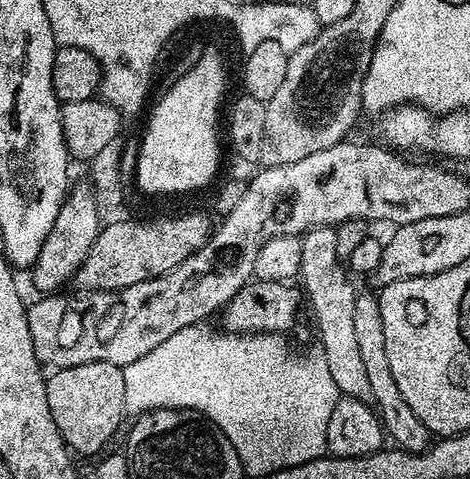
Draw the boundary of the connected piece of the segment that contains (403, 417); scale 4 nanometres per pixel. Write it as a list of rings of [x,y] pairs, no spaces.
[[[357,292],[354,299],[354,332],[362,360],[366,362],[366,375],[370,378],[370,391],[374,408],[384,426],[384,432],[392,437],[397,446],[406,453],[422,453],[433,444],[434,434],[410,411],[406,399],[402,399],[402,391],[398,391],[398,383],[394,383],[394,375],[390,375],[390,359],[386,356],[386,330],[382,327],[382,311],[380,298],[375,292]]]

